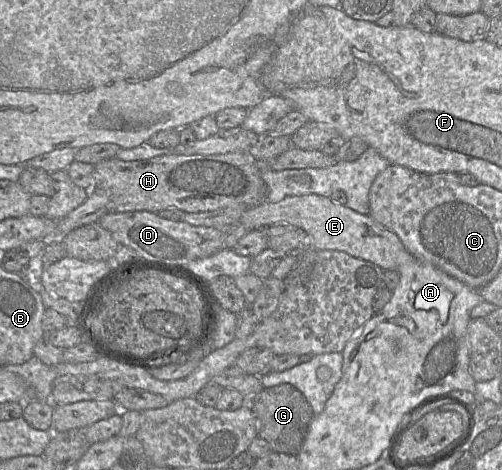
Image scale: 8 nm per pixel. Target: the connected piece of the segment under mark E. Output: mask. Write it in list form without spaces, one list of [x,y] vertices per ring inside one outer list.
[[[309,194],[290,196],[277,203],[262,202],[246,208],[239,223],[248,230],[265,229],[276,224],[290,224],[307,233],[314,250],[345,252],[355,258],[369,261],[383,270],[394,270],[411,262],[414,256],[401,243],[398,236],[366,214],[333,202],[330,197]]]

